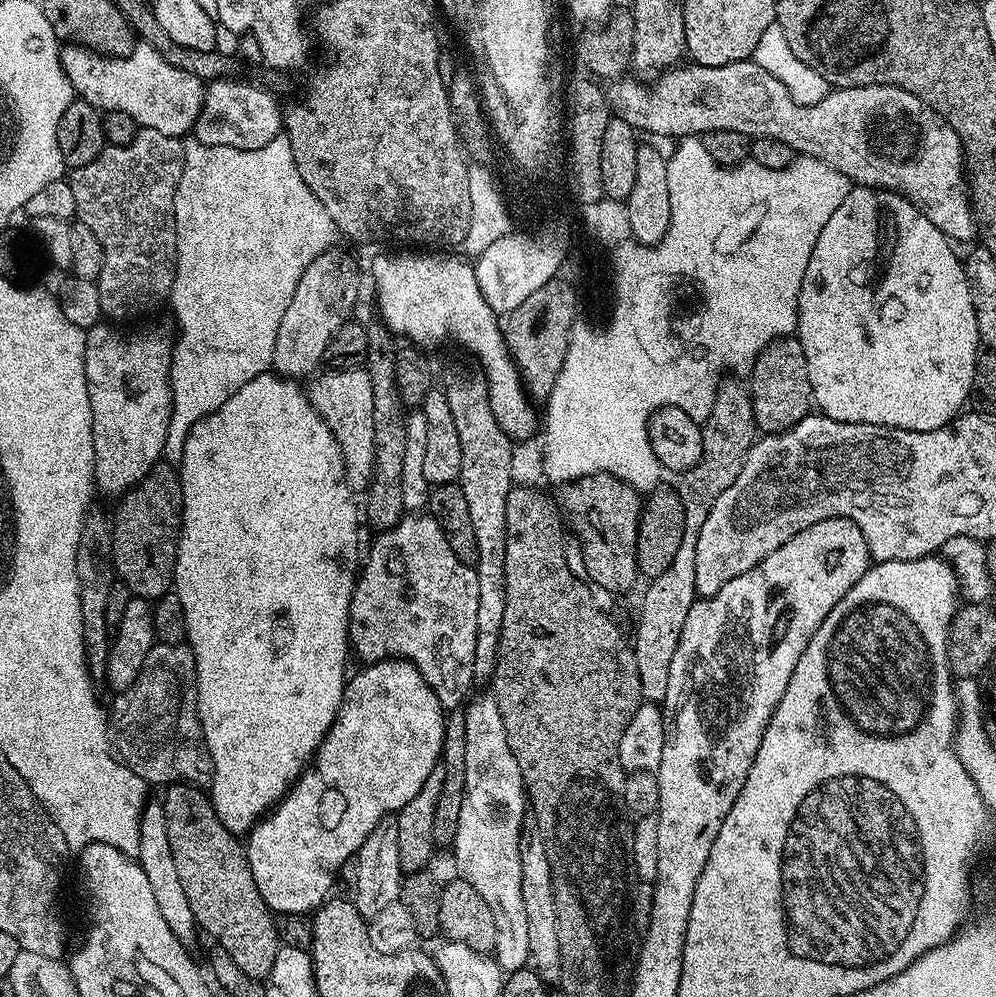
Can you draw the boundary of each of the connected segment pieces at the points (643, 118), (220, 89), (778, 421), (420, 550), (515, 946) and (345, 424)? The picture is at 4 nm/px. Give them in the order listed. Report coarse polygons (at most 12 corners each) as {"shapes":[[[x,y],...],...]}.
{"shapes":[[[755,59],[609,83],[656,136],[738,130],[977,239],[964,147],[893,84],[799,104]],[[244,78],[211,81],[194,139],[258,150],[282,104]],[[780,336],[750,369],[761,433],[788,432],[813,411],[806,354]],[[431,514],[367,549],[364,664],[412,661],[445,710],[474,684],[478,574]],[[495,695],[464,708],[459,879],[494,914],[494,959],[529,963],[529,802]],[[363,367],[324,370],[308,400],[342,450],[353,493],[376,465],[374,389]]]}

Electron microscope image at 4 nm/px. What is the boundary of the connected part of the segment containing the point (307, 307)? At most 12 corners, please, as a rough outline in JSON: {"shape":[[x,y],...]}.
{"shape":[[346,253],[306,266],[278,322],[272,368],[311,377],[353,315]]}

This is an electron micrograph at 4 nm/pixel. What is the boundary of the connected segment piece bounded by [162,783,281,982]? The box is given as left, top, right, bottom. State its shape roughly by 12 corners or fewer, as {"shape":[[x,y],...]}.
{"shape":[[203,787],[163,792],[197,925],[267,981],[281,946],[241,837]]}

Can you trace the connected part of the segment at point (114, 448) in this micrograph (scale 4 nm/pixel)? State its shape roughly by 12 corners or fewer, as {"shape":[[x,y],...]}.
{"shape":[[87,329],[94,484],[161,463],[173,337]]}

